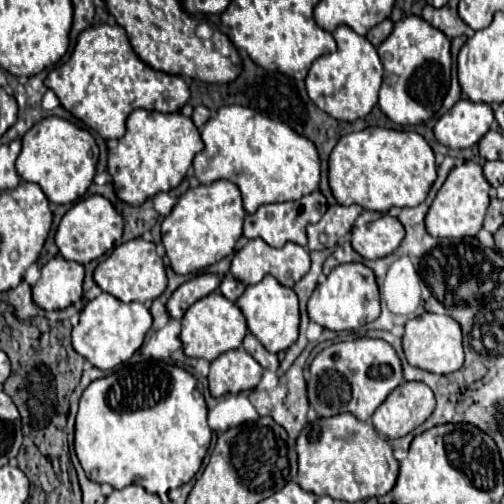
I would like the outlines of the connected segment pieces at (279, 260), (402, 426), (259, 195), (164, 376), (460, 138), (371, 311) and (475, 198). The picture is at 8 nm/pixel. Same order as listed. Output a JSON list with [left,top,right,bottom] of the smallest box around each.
[[232,239,310,287],[372,381,436,439],[194,105,320,213],[74,361,212,495],[434,99,494,149],[308,263,380,331],[424,161,490,237]]

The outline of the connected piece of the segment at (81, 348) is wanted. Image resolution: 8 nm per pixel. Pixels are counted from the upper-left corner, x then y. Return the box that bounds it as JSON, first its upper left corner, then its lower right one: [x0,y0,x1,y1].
[72,293,152,371]

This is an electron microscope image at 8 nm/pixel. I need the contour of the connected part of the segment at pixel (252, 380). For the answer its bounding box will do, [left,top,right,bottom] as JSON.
[210,347,264,397]

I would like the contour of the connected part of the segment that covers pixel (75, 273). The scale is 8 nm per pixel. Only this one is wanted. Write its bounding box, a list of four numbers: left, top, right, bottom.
[32,257,84,311]

